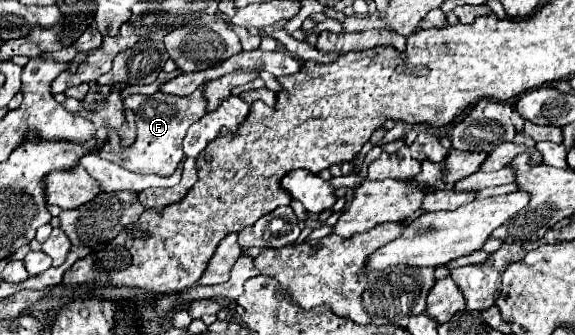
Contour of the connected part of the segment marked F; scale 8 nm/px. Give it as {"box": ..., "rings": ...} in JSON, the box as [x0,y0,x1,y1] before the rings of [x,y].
{"box":[99,91,205,177],"rings":[[[161,91],[151,97],[129,95],[125,97],[125,107],[135,111],[137,117],[137,139],[133,147],[121,151],[117,135],[113,135],[113,139],[109,139],[109,143],[99,151],[99,155],[133,173],[155,173],[161,177],[169,177],[185,157],[185,153],[181,151],[181,143],[187,129],[205,115],[205,99],[201,97],[201,91],[195,91],[189,97],[175,97]]]}

